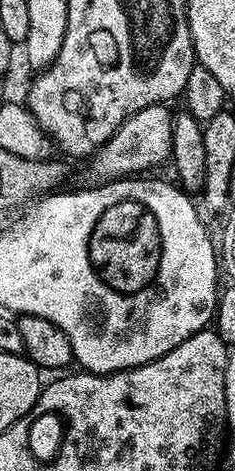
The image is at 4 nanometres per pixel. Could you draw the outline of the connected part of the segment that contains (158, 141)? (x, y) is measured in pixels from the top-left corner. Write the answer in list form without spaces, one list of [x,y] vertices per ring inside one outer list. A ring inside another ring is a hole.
[[[168,105],[148,106],[119,127],[96,154],[88,159],[89,170],[97,180],[116,180],[149,172],[152,166],[168,159],[173,152],[173,114]]]

